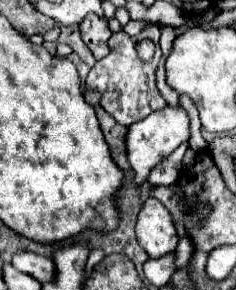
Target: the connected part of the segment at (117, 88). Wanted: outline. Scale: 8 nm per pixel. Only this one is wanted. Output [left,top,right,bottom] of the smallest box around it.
[86,28,166,126]

